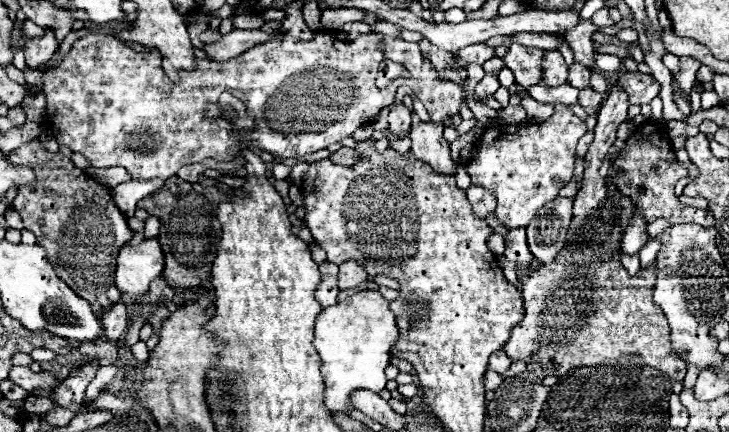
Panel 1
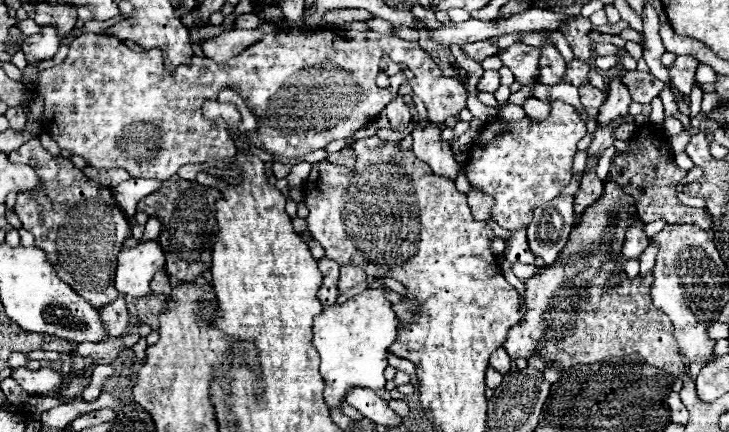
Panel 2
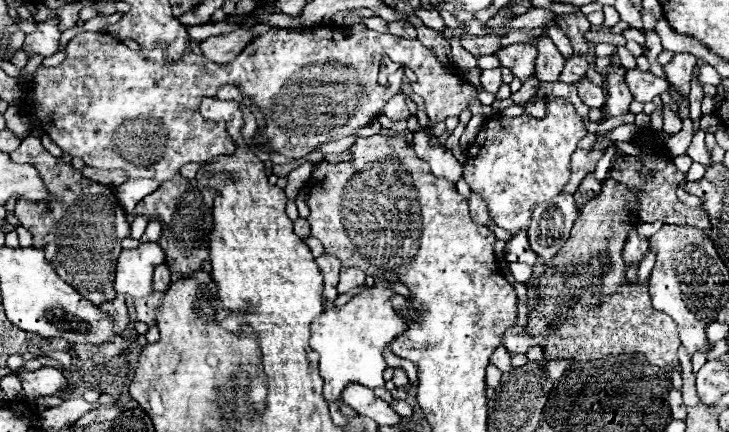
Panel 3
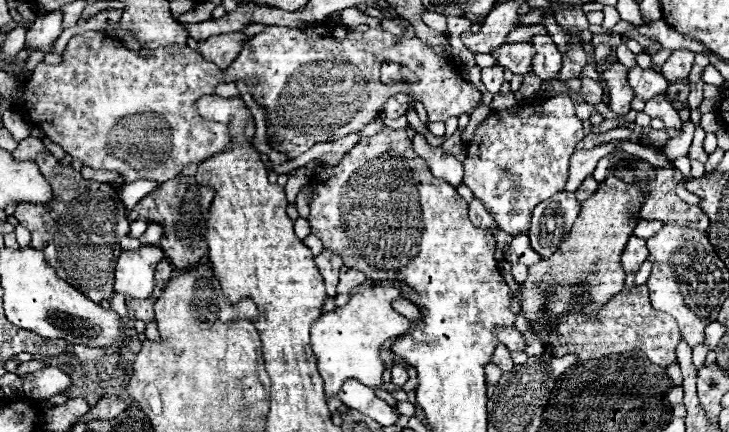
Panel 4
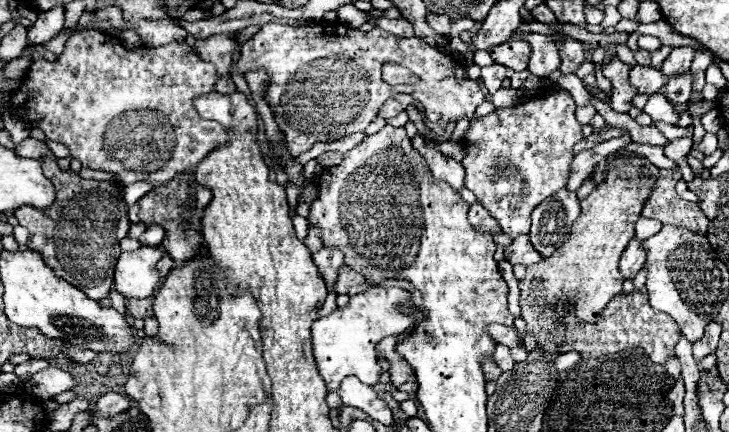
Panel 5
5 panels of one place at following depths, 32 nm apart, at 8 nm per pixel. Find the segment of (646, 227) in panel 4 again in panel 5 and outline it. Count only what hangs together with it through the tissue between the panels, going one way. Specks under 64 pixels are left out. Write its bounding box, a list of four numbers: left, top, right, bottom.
[636,218,662,240]

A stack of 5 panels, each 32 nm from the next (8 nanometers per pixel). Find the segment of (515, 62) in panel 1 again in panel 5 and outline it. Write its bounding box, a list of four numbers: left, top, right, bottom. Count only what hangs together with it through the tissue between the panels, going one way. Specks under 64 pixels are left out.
[488,40,532,72]

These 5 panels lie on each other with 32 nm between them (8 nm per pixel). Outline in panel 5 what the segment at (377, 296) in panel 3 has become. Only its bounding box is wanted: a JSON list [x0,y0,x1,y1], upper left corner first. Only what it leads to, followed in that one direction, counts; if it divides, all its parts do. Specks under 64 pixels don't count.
[312,286,414,392]

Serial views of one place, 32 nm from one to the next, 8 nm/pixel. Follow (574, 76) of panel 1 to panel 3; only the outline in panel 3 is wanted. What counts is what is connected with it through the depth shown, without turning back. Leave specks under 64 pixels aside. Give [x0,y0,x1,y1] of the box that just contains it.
[560,56,590,84]

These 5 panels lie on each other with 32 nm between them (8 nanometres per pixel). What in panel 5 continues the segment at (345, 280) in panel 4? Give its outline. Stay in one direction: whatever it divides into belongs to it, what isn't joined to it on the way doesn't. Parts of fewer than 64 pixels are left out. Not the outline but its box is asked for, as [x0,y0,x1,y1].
[336,266,364,294]

